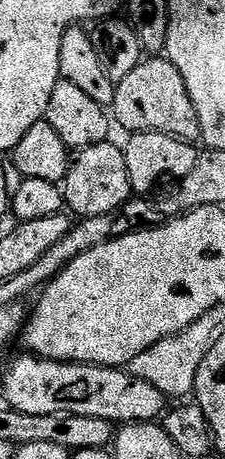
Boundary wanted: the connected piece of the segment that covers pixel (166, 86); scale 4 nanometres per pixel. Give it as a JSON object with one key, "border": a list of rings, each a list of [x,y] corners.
{"border":[[[149,56],[140,62],[131,72],[131,76],[123,76],[121,82],[116,83],[117,91],[111,107],[112,117],[128,132],[144,132],[154,130],[160,134],[172,134],[174,138],[197,140],[201,138],[201,125],[195,104],[187,92],[187,84],[183,84],[183,76],[179,76],[179,68],[171,64],[164,56]]]}

